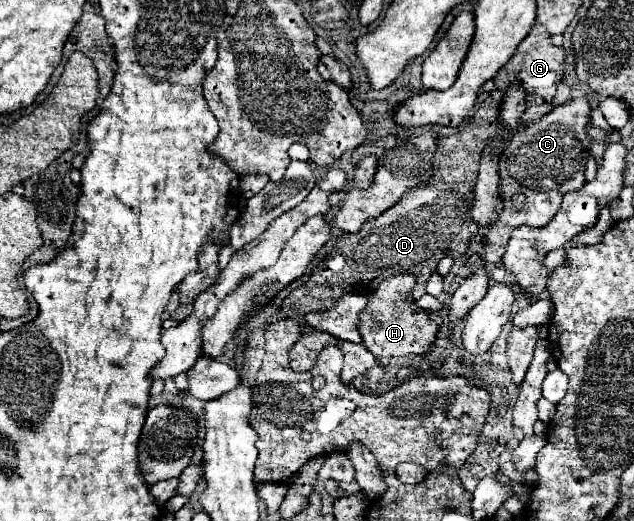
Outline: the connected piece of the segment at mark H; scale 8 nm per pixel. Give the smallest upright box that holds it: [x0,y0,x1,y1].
[360,274,438,356]

